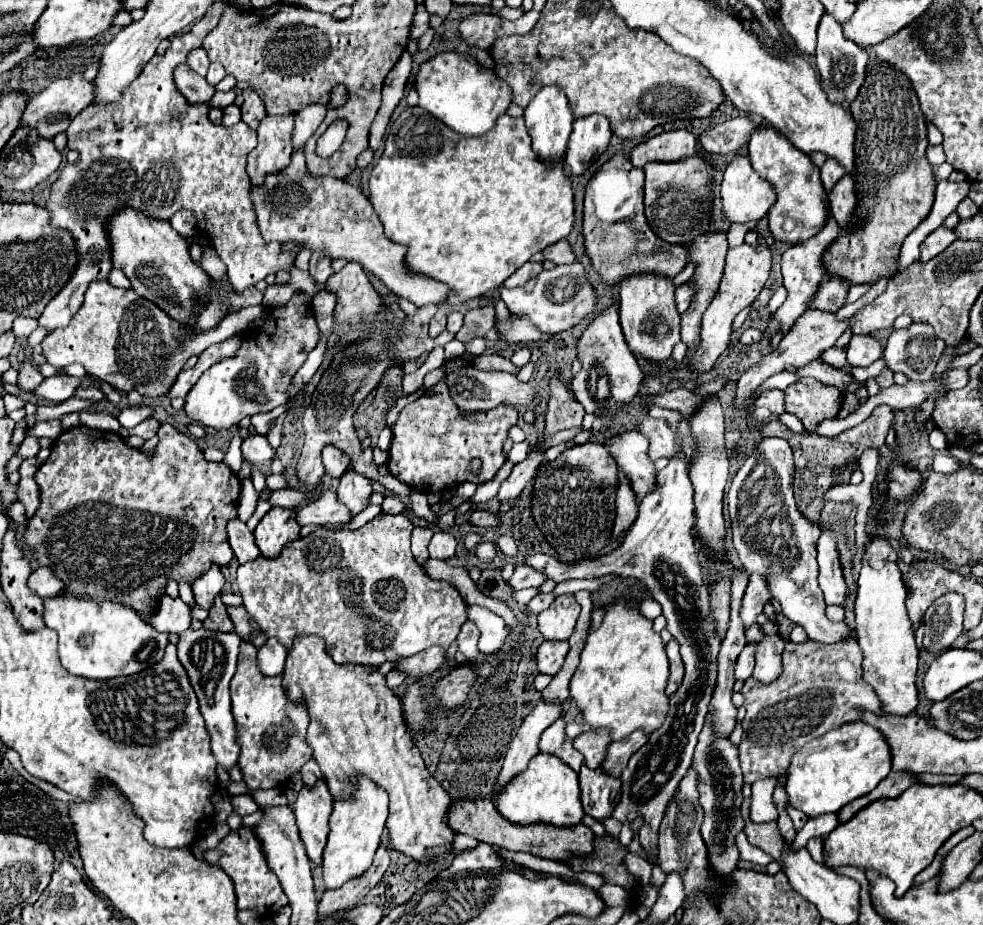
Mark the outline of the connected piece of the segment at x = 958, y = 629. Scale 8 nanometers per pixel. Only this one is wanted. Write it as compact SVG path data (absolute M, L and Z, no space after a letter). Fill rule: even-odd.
M960 594L940 596L924 614L923 646L933 654L951 647L962 634L964 598Z

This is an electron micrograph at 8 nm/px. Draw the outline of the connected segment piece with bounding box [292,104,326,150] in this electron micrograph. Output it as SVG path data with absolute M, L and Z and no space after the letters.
M312 104L312 106L308 106L308 108L304 108L304 110L300 110L296 114L294 132L292 132L292 146L294 146L294 150L300 150L306 144L306 140L316 132L320 122L324 120L324 112L326 112L324 106Z

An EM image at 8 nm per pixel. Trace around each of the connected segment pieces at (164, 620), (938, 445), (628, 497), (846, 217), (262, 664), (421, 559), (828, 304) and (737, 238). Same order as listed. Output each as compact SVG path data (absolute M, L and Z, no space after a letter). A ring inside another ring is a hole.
M168 594L160 598L160 608L156 608L150 618L150 626L154 626L158 632L168 634L182 634L184 630L188 630L190 622L190 606L180 598L170 598Z
M934 428L932 432L930 432L930 444L932 444L932 448L936 448L936 450L940 450L940 452L948 452L948 438L946 438L946 434L940 430L940 428Z
M620 476L620 484L616 492L616 508L618 508L618 514L616 514L612 538L618 538L624 530L628 530L638 516L636 494L632 492L632 488L628 488L628 480L624 480L624 476Z
M852 176L840 178L832 190L828 192L828 202L830 202L830 212L834 220L840 224L840 228L850 226L854 220L852 208L856 206L856 194L854 194L854 182Z
M268 638L268 642L262 648L258 648L258 668L260 668L260 672L264 676L280 676L284 672L286 656L288 656L288 650L280 642Z
M414 527L411 535L411 551L416 558L418 564L424 564L428 560L428 542L432 538L432 530L430 528Z
M826 278L816 296L812 298L810 308L818 308L818 310L826 310L826 312L836 312L838 308L844 306L844 298L848 292L848 282L840 280L840 278Z
M758 221L748 222L746 224L732 224L726 238L730 246L738 246L745 240L746 232L754 231L757 229Z

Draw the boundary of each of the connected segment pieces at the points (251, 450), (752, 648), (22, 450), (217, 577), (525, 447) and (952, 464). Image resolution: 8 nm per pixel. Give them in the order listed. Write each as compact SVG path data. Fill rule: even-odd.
M250 434L244 442L242 442L242 458L246 464L250 466L260 466L264 462L268 462L274 456L274 450L270 448L266 436L260 434Z
M748 644L748 646L740 652L738 662L736 662L736 678L738 678L738 680L750 678L752 668L754 668L754 654L756 654L756 644Z
M26 438L26 440L20 444L20 448L18 448L16 456L20 456L20 458L36 456L36 454L38 454L38 450L40 450L40 446L38 446L38 438Z
M212 564L212 568L192 584L192 592L194 592L196 604L202 606L204 610L210 610L214 598L222 590L222 586L224 586L224 576L220 572L220 566Z
M520 442L520 444L514 444L512 446L512 450L510 450L510 456L508 456L508 460L510 462L514 462L514 464L520 464L526 456L528 456L528 450L530 450L530 442Z
M936 454L934 462L932 462L932 470L936 470L936 472L954 472L954 468L958 468L958 466L960 466L960 462L956 462L948 454Z

